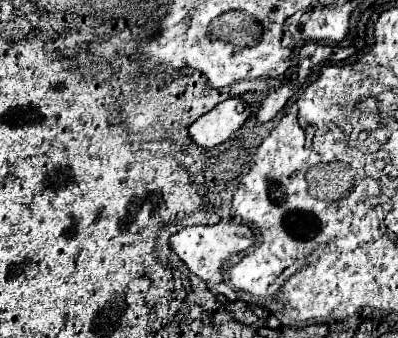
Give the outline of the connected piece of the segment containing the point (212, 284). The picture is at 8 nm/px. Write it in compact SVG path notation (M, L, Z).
M219 222L213 226L187 226L169 238L171 250L187 264L187 268L199 278L203 278L207 282L207 288L213 294L223 294L227 300L237 300L237 294L223 284L223 276L219 268L231 254L247 250L253 242L255 242L255 236L245 224L225 224L225 222Z

